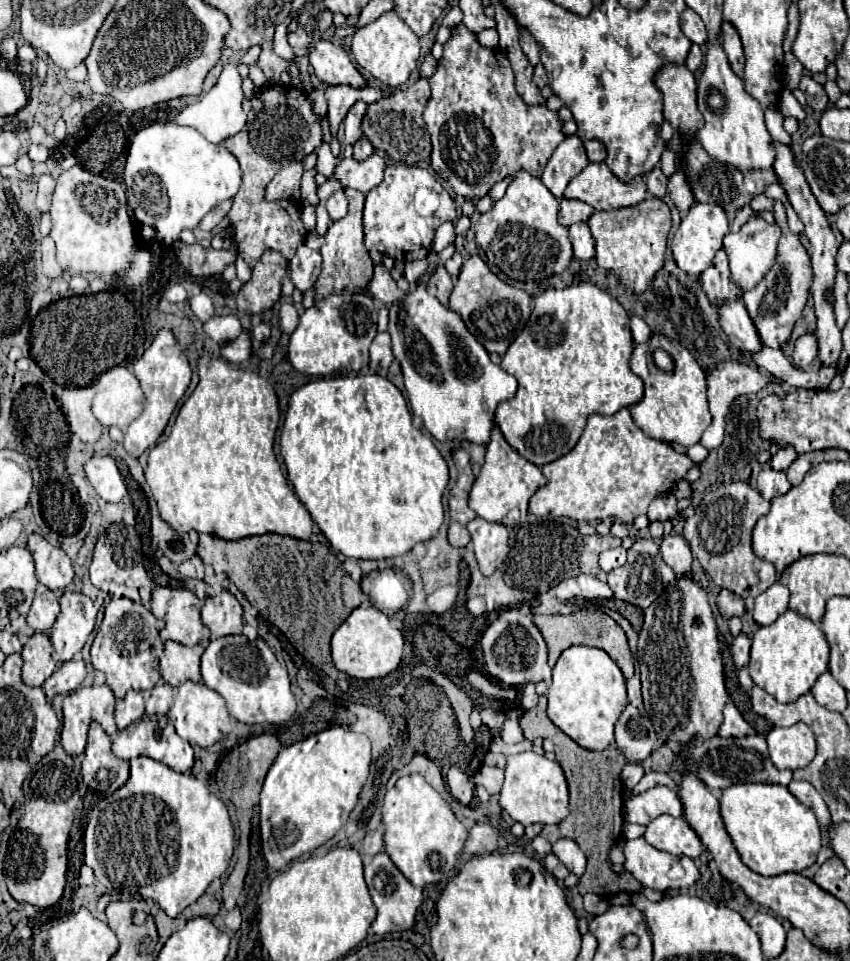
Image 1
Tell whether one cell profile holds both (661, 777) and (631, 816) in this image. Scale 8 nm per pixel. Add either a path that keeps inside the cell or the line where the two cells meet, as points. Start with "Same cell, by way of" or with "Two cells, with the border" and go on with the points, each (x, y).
Two cells, with the border (630, 795), (641, 794), (659, 785), (668, 786), (668, 788), (677, 791)

